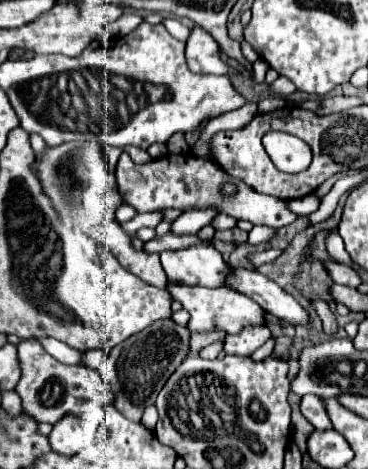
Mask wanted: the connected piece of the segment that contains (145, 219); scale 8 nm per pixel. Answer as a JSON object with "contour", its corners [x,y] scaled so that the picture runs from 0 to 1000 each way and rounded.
{"contour":[[[413,450],[413,454],[375,454],[359,471],[348,471],[348,475],[332,475],[332,484],[337,484],[337,493],[348,493],[348,501],[364,501],[375,488],[386,488],[386,484],[424,484],[435,471],[440,471],[440,450]]]}

